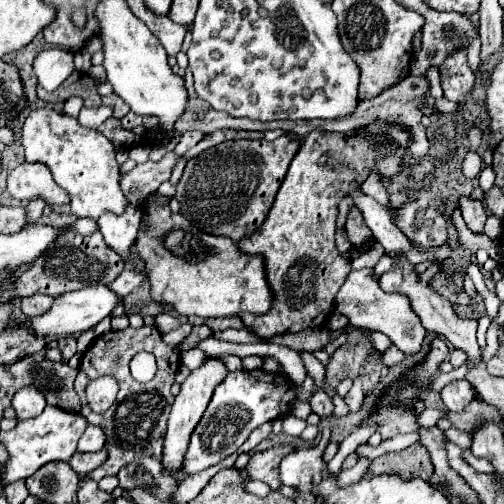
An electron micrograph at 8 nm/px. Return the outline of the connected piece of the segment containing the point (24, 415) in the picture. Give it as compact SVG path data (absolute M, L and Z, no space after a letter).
M26 386L26 388L18 390L14 394L14 400L12 400L12 408L16 410L16 416L20 420L28 420L28 418L38 416L44 410L44 406L46 406L44 396L32 386Z

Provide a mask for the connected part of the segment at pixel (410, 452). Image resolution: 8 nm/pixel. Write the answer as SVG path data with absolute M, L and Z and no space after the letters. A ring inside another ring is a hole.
M414 444L410 448L404 448L402 452L382 454L372 460L372 468L366 476L376 476L376 474L398 474L406 480L420 476L428 480L428 476L432 476L428 450L422 444Z

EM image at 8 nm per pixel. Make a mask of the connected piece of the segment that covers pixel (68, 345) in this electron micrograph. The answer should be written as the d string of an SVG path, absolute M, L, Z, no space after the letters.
M74 336L58 338L58 348L60 348L62 356L64 356L64 362L68 362L76 354L76 338Z

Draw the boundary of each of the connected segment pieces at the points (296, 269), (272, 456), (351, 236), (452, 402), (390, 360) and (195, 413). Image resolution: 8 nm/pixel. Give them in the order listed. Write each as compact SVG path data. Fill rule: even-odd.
M376 120L368 126L362 126L360 132L354 132L352 136L326 136L326 132L314 130L310 132L298 154L294 156L290 170L276 194L276 200L262 222L262 226L248 234L242 236L238 242L238 248L248 254L262 254L266 258L266 274L268 274L268 284L274 290L274 306L270 312L262 316L254 314L244 314L242 320L244 324L252 330L254 334L262 338L272 338L276 334L286 334L286 332L300 332L304 328L318 328L328 322L328 316L334 310L334 296L344 284L348 272L350 272L350 262L342 258L342 254L334 246L334 232L336 232L336 216L338 216L338 204L348 192L358 190L362 182L376 170L382 178L392 178L402 170L402 158L408 152L412 142L412 134L406 126L396 124L396 122L386 122L386 120ZM322 156L328 156L326 164L318 164Z
M276 444L264 452L258 452L250 458L248 462L248 476L250 480L262 480L266 482L272 490L278 490L280 486L280 474L278 474L278 466L280 466L280 460L292 452L294 446L292 444Z
M354 206L350 210L350 216L348 216L348 222L346 222L346 234L348 234L348 240L354 248L364 248L368 244L372 244L372 230L366 226L364 222L364 216L362 212Z
M456 380L448 386L444 386L440 390L440 396L442 396L442 402L448 406L448 410L462 412L466 408L466 404L472 402L478 394L472 388L472 384L468 384L468 380Z
M390 344L388 350L386 350L384 356L382 356L382 362L384 362L386 366L392 366L392 364L398 364L398 362L402 360L402 356L404 356L404 354L402 354L394 344Z
M206 358L206 362L198 368L194 368L190 372L190 376L182 382L182 388L180 388L180 394L176 396L174 404L172 404L172 412L170 412L170 418L168 418L168 432L164 436L164 470L178 470L182 466L182 458L186 454L186 446L188 446L188 440L190 440L190 434L192 430L196 428L198 420L202 418L210 398L212 398L212 392L214 388L228 376L228 368L226 364L220 360L220 358Z

